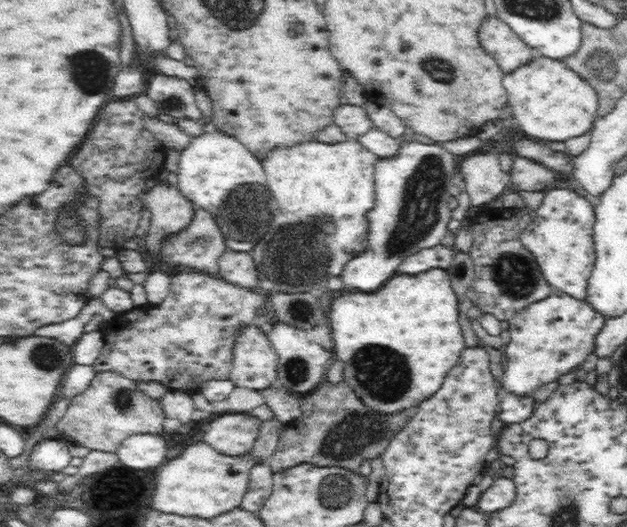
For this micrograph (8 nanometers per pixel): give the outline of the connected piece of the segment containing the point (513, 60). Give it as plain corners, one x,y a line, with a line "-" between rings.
487,16
479,31
481,47
491,55
505,74
529,64
541,57
537,50
529,47
498,16

